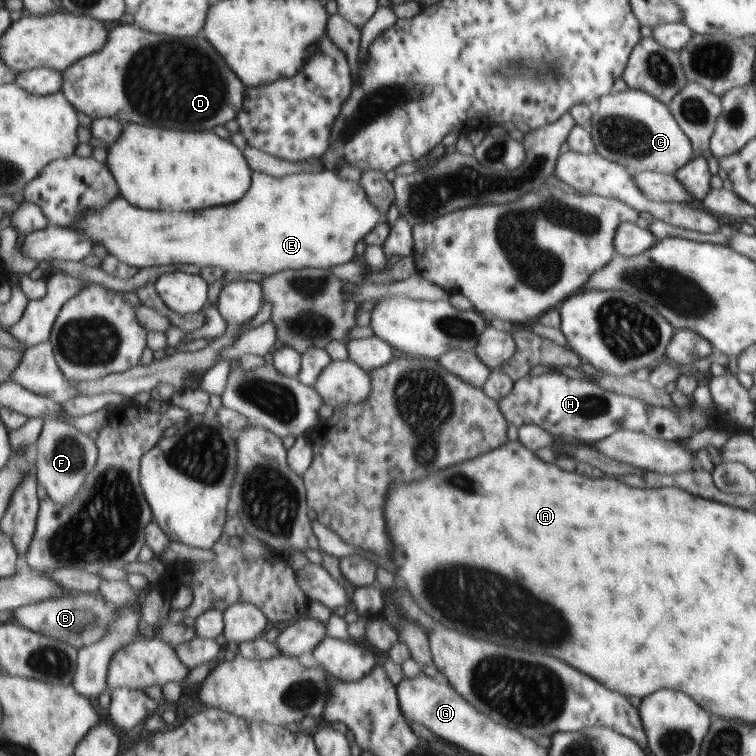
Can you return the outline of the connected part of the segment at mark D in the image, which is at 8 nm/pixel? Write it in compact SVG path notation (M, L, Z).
M135 22L132 24L121 24L116 26L109 33L109 40L107 40L107 44L105 44L105 48L103 48L101 52L78 60L63 73L53 68L40 68L25 71L19 73L16 83L19 84L21 88L27 90L29 94L33 95L47 96L50 94L59 94L59 92L63 91L65 96L69 99L69 102L71 102L79 112L83 112L83 114L90 116L92 120L97 118L112 118L119 120L119 122L124 125L137 123L155 126L155 124L157 124L157 98L161 98L161 128L185 128L185 130L212 130L215 126L225 126L227 122L236 118L235 114L237 114L237 110L241 108L241 103L244 102L245 96L244 84L241 84L241 80L233 74L233 71L230 68L225 66L225 62L221 60L220 53L205 40L202 31L192 37L171 37L169 35L147 32L147 30L144 30Z

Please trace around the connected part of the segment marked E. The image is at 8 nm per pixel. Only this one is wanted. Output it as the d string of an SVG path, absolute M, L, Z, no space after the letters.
M325 170L319 174L293 174L285 178L271 178L257 172L257 176L253 176L252 180L253 184L249 184L247 196L243 195L245 200L221 208L207 208L205 212L171 214L171 212L141 210L131 206L121 196L109 202L101 210L95 210L88 202L84 218L68 228L84 232L85 236L93 240L95 246L102 245L104 249L109 250L109 255L115 254L120 261L131 264L133 268L189 264L200 269L213 267L222 269L223 272L235 274L260 272L263 276L267 276L284 271L283 268L329 270L333 266L345 264L353 258L355 242L359 242L365 234L372 232L376 224L387 222L386 212L373 208L359 181L343 180L337 176L336 170Z

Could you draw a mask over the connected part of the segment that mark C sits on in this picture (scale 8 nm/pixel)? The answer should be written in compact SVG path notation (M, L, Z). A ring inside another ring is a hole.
M626 88L617 94L609 93L600 96L597 99L597 110L592 115L591 123L590 135L594 144L594 152L599 156L604 156L605 160L613 161L615 164L627 168L630 173L651 171L673 175L689 162L689 156L691 156L690 140L681 132L677 122L669 114L667 106L650 93Z

